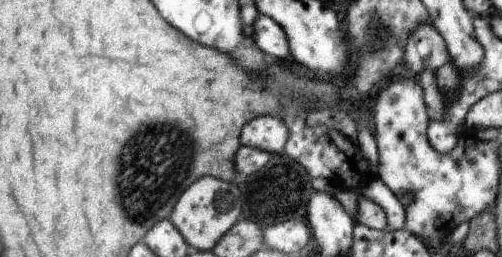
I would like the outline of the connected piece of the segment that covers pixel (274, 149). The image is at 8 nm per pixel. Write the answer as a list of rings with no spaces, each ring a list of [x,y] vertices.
[[[258,117],[246,125],[242,131],[242,143],[266,151],[270,155],[278,155],[284,151],[286,140],[289,139],[289,130],[276,117]]]

